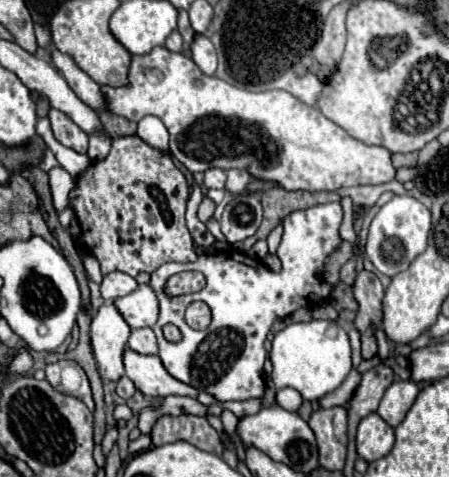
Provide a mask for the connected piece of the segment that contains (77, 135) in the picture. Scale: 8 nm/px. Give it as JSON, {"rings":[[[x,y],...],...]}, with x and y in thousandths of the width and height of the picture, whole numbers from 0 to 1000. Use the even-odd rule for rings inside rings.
{"rings":[[[114,226],[109,252],[114,252],[114,268],[118,268],[122,289],[140,306],[189,323],[189,314],[194,314],[194,281],[149,239],[140,239],[136,231],[118,231]]]}

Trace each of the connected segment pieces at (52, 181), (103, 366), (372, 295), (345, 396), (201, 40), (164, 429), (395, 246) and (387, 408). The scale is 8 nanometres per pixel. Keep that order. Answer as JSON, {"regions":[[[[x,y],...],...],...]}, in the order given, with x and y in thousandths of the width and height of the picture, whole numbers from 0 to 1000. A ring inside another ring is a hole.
{"regions":[[[[122,348],[109,356],[109,390],[114,390],[114,407],[118,407],[118,428],[127,436],[127,444],[136,444],[145,432],[154,432],[149,423],[149,407],[158,403],[167,386],[167,373],[136,348]]],[[[234,633],[203,675],[203,725],[229,801],[261,801],[274,788],[274,734],[292,688],[247,633]]],[[[808,566],[791,583],[786,616],[791,616],[791,629],[800,637],[786,683],[804,700],[804,746],[808,746],[808,755],[826,755],[840,742],[835,692],[849,688],[853,600],[835,574]]],[[[782,776],[782,784],[773,788],[773,797],[742,826],[728,826],[724,834],[715,834],[710,847],[719,855],[737,855],[737,851],[777,855],[777,843],[786,834],[786,818],[795,818],[795,801],[804,801],[804,784],[795,776]]],[[[434,75],[430,92],[425,92],[425,122],[457,155],[479,151],[479,138],[483,138],[479,96],[461,75]]],[[[434,868],[359,872],[336,901],[341,935],[385,931],[399,922],[421,927],[434,939],[483,952],[483,956],[492,956],[501,943],[488,906],[470,897],[457,872],[434,872]]],[[[880,411],[857,432],[844,436],[817,482],[813,532],[826,553],[857,579],[875,583],[880,574],[911,562],[911,553],[951,520],[951,499],[960,486],[960,444],[920,411]]],[[[884,797],[875,801],[857,830],[849,834],[844,860],[840,868],[866,889],[866,893],[889,893],[902,876],[902,868],[911,864],[911,855],[920,851],[929,826],[938,822],[938,813],[920,801],[920,797]]]]}

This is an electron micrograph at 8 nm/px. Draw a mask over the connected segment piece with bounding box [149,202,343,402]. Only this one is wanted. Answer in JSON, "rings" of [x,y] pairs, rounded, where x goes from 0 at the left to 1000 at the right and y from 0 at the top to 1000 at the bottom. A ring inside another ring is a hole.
{"rings":[[[728,423],[693,432],[684,440],[648,444],[639,461],[630,461],[630,499],[617,520],[617,537],[630,553],[626,570],[604,570],[586,549],[537,549],[537,528],[528,524],[448,532],[434,549],[372,549],[354,558],[336,574],[332,600],[354,629],[354,671],[341,683],[341,696],[354,717],[354,751],[367,776],[390,797],[412,801],[443,822],[461,822],[488,843],[581,834],[590,818],[590,713],[604,679],[621,667],[648,662],[661,646],[675,646],[684,637],[702,642],[719,629],[728,633],[737,621],[737,600],[710,574],[719,574],[719,545],[759,512],[759,461],[764,440],[755,423]],[[706,474],[715,474],[715,482]],[[408,566],[452,570],[461,591],[457,604],[416,621],[367,621],[367,587]],[[434,629],[448,629],[470,646],[470,679],[457,692],[430,692],[408,671],[416,637]],[[376,675],[403,692],[399,717],[367,713],[359,688]]]}

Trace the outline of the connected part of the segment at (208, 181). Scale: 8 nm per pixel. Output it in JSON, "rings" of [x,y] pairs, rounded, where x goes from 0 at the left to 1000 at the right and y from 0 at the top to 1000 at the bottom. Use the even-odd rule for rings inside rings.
{"rings":[[[465,352],[465,356],[457,361],[457,382],[452,382],[452,390],[457,390],[457,394],[497,394],[497,390],[501,390],[501,373],[506,373],[501,356]]]}

